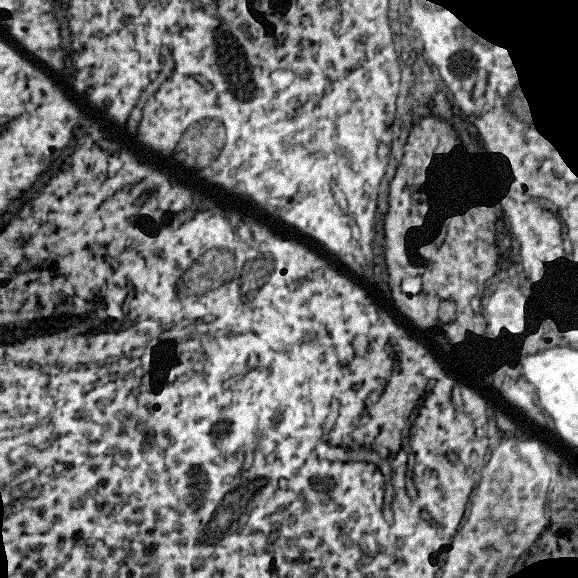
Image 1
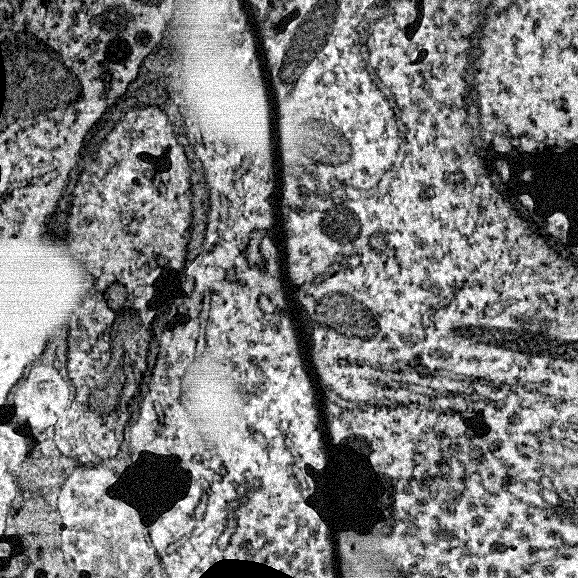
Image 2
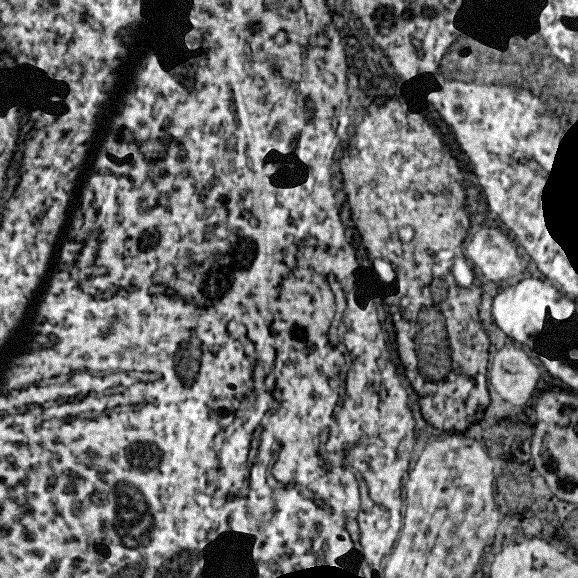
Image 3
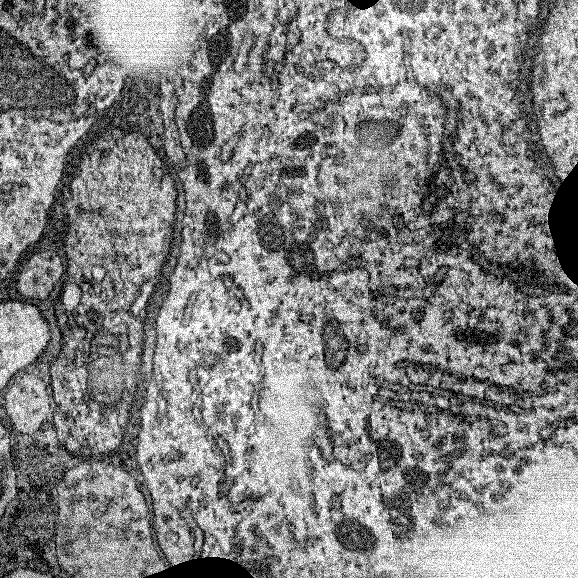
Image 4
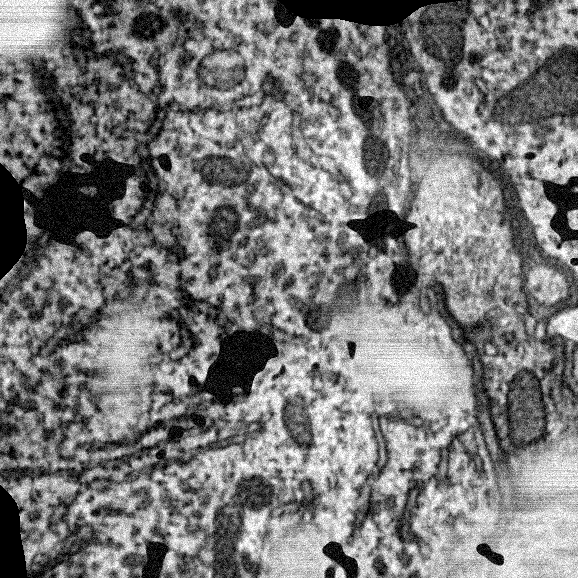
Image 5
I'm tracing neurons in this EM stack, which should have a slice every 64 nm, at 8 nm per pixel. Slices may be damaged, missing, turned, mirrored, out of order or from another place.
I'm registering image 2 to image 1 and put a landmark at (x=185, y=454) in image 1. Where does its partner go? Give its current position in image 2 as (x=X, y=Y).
(x=392, y=470)

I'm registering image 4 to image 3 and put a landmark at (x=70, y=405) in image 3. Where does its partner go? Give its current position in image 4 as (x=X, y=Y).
(x=447, y=400)

